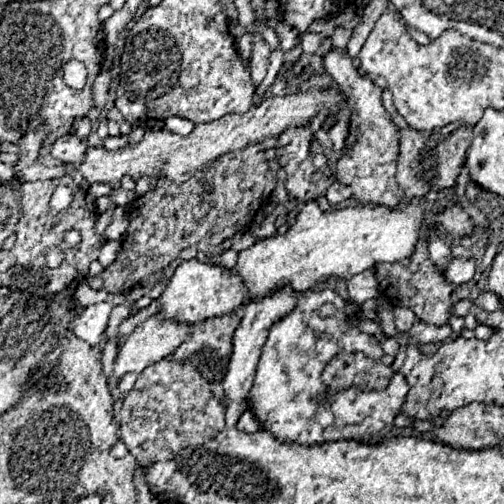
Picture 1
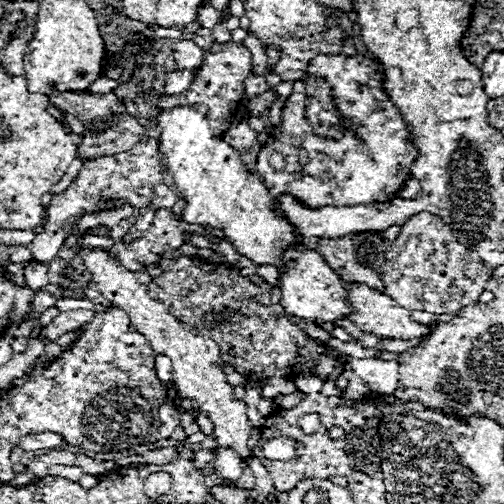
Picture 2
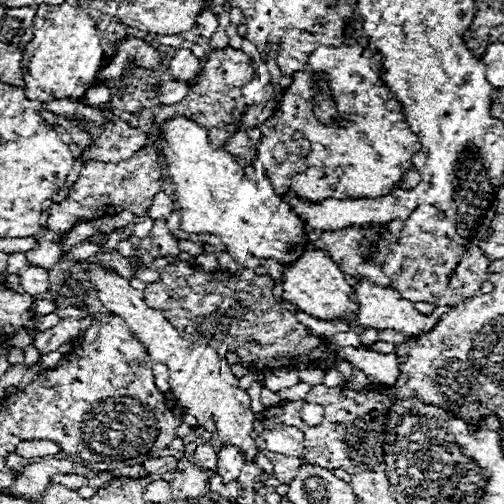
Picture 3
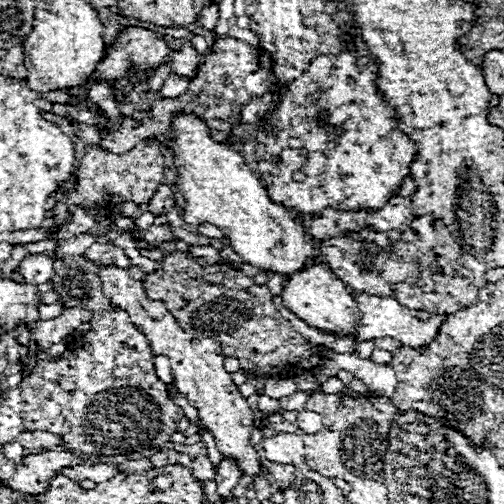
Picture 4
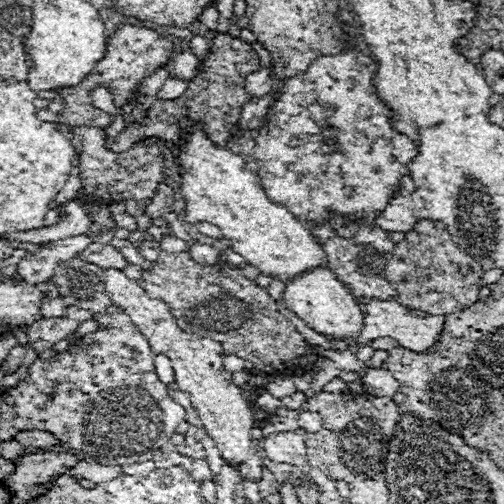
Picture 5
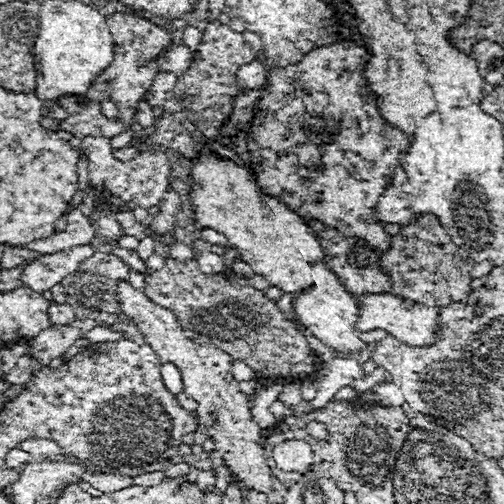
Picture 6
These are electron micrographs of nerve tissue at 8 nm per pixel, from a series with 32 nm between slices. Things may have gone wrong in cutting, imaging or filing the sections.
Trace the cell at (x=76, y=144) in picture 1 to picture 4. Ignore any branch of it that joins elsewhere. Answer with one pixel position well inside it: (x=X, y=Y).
(x=228, y=475)

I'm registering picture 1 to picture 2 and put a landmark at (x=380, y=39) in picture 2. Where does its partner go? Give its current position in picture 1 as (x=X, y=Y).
(x=399, y=452)

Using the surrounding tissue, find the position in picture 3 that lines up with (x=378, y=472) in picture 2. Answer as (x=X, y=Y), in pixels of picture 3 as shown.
(x=380, y=464)

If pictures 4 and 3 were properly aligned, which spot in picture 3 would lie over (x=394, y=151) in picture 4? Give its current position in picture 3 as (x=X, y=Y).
(x=396, y=143)

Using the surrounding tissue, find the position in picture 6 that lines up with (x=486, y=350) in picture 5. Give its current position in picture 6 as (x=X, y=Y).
(x=479, y=341)

